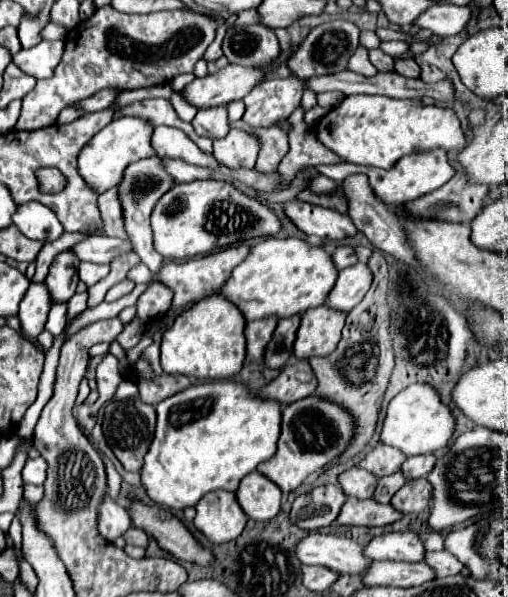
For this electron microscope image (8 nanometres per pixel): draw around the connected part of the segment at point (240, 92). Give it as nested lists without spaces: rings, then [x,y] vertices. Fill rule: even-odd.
[[[227,65],[225,69],[195,79],[181,91],[181,97],[195,109],[207,109],[217,105],[227,105],[231,101],[243,99],[263,77],[265,71],[247,69],[239,65]]]

